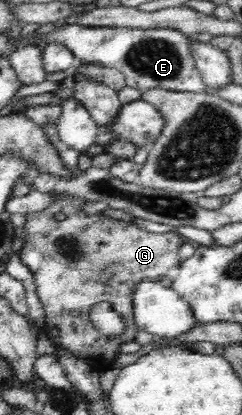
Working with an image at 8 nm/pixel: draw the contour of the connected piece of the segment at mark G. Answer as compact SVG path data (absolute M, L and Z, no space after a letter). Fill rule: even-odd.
M59 188L49 192L53 203L45 211L39 214L25 215L27 224L21 231L24 240L23 247L18 255L33 274L36 284L36 293L43 304L45 311L44 329L49 339L56 347L71 352L73 356L81 359L81 362L91 363L94 368L103 370L110 367L113 359L119 355L121 345L135 341L135 335L140 330L134 321L133 315L133 291L143 281L161 281L161 275L165 275L171 267L179 265L180 257L178 249L185 242L185 237L176 231L169 233L149 233L127 221L118 221L103 215L102 212L93 216L83 214L82 205L87 203L84 199L66 197L59 192ZM56 214L67 215L64 222L55 220ZM107 302L111 304L113 311L117 312L125 321L125 333L107 337L103 335L91 321L90 309L96 303Z

